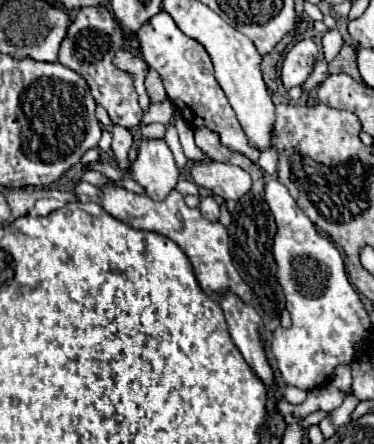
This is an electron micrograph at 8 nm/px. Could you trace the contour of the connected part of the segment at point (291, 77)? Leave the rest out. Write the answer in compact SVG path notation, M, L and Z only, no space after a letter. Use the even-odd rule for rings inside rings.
M304 38L300 42L296 42L282 64L282 84L286 90L290 90L292 86L302 86L306 82L306 78L312 74L314 68L314 60L316 60L316 44L310 38Z

